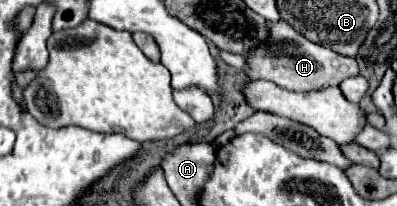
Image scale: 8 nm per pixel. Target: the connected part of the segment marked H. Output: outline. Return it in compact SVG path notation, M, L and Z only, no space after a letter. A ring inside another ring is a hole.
M286 21L272 23L270 43L262 49L250 51L246 55L246 59L248 59L246 73L252 79L266 79L266 81L284 85L286 89L292 89L292 91L316 91L316 89L336 87L342 83L340 85L342 93L346 93L346 97L350 97L350 101L356 101L356 103L368 91L368 81L362 75L358 75L356 59L344 57L340 53L334 53L326 47L320 47L320 45L308 41L304 35L294 31ZM348 77L352 77L352 79L348 79Z

